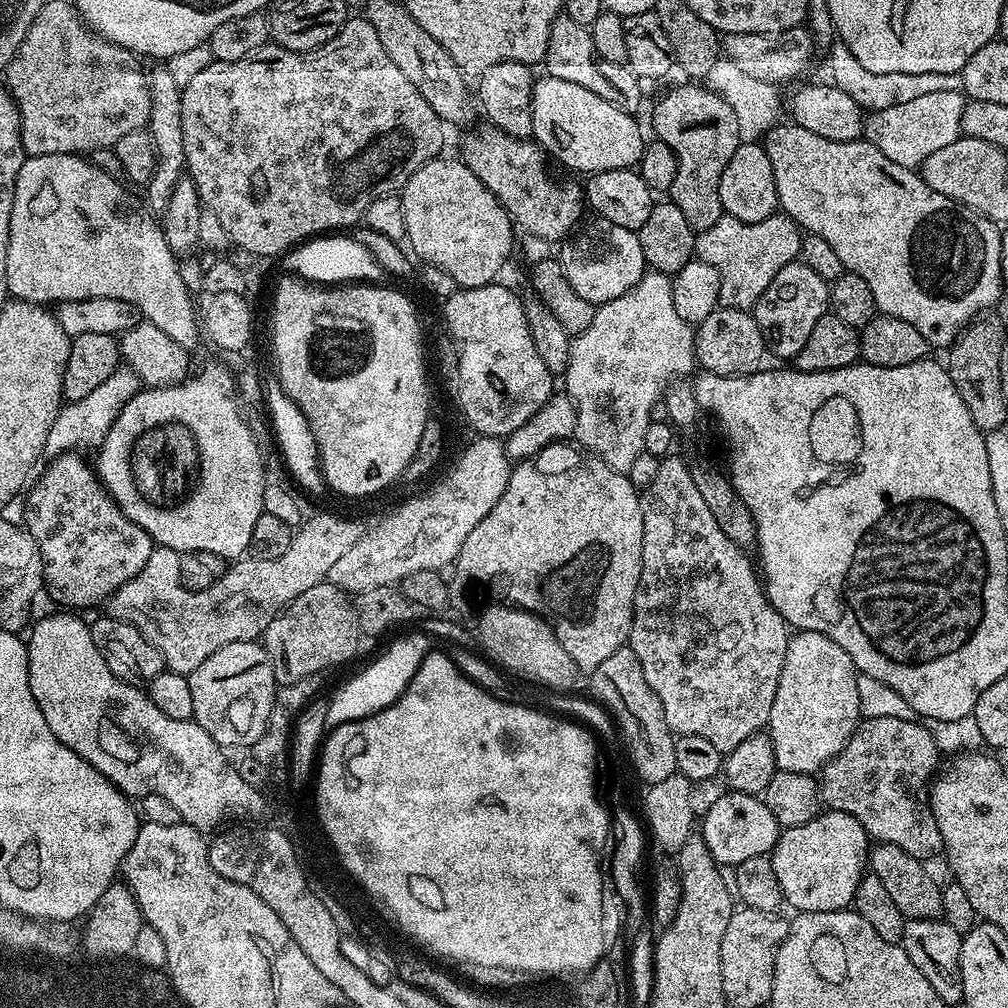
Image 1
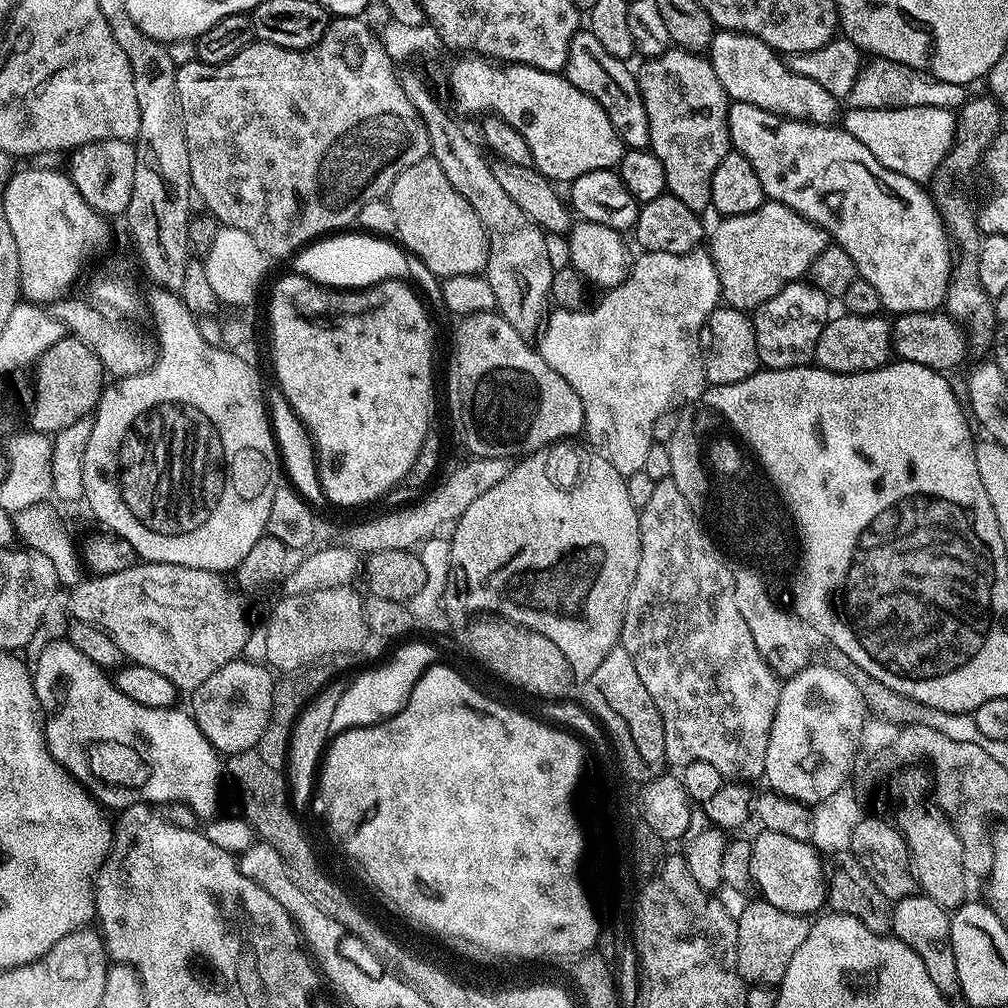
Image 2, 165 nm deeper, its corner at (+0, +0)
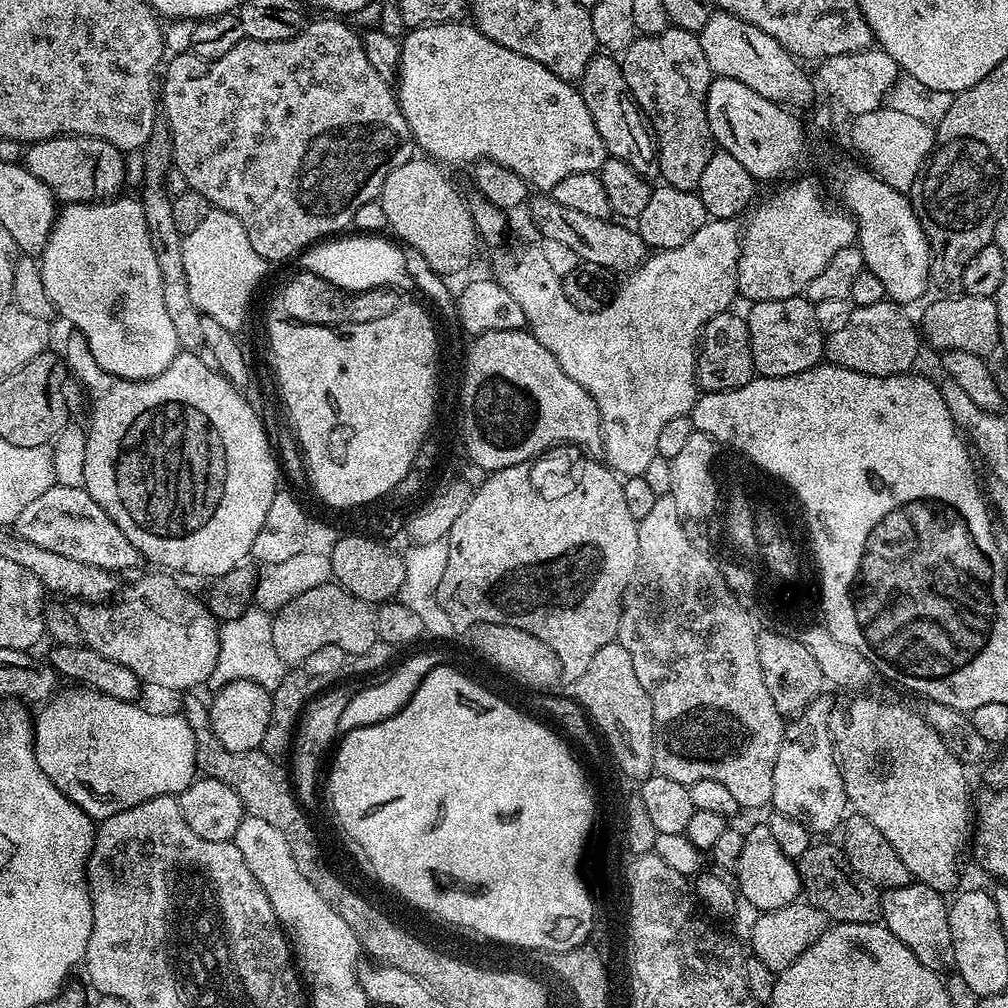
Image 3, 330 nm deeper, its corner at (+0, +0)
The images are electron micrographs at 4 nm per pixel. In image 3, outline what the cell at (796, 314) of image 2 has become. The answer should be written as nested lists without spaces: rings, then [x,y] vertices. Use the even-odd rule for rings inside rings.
[[[803,295],[777,300],[758,300],[746,312],[748,329],[750,330],[750,354],[754,358],[756,376],[769,376],[770,378],[786,378],[794,374],[802,374],[806,370],[815,368],[824,360],[825,329],[820,329],[820,320],[816,317],[817,305]]]

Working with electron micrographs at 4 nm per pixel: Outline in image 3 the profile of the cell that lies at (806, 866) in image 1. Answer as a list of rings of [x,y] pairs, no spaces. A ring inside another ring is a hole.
[[[764,822],[756,824],[752,829],[744,832],[742,854],[736,863],[734,875],[736,875],[734,884],[739,895],[760,912],[797,903],[802,892],[799,867],[792,858],[779,849],[778,843],[771,837],[767,823]]]

